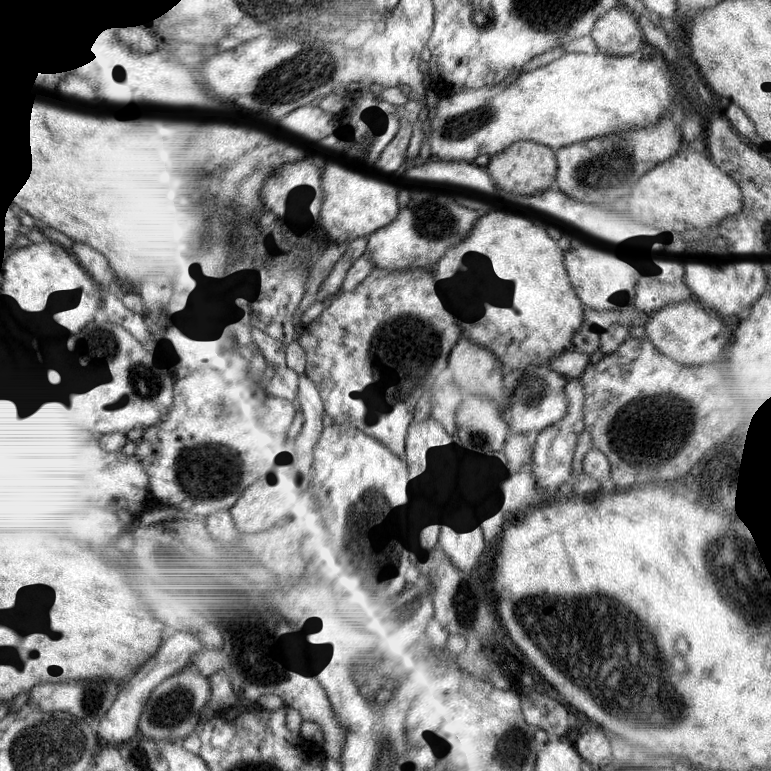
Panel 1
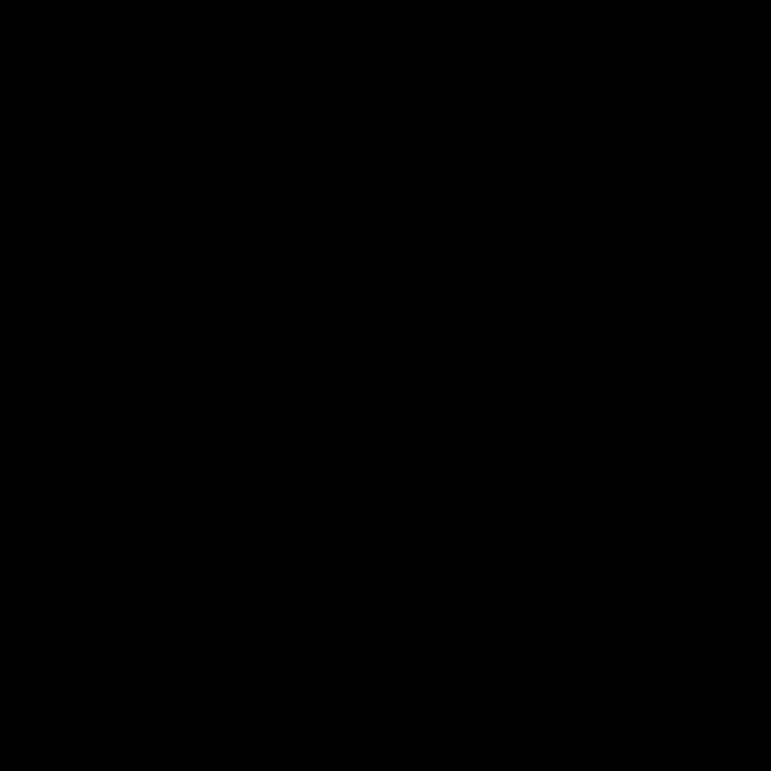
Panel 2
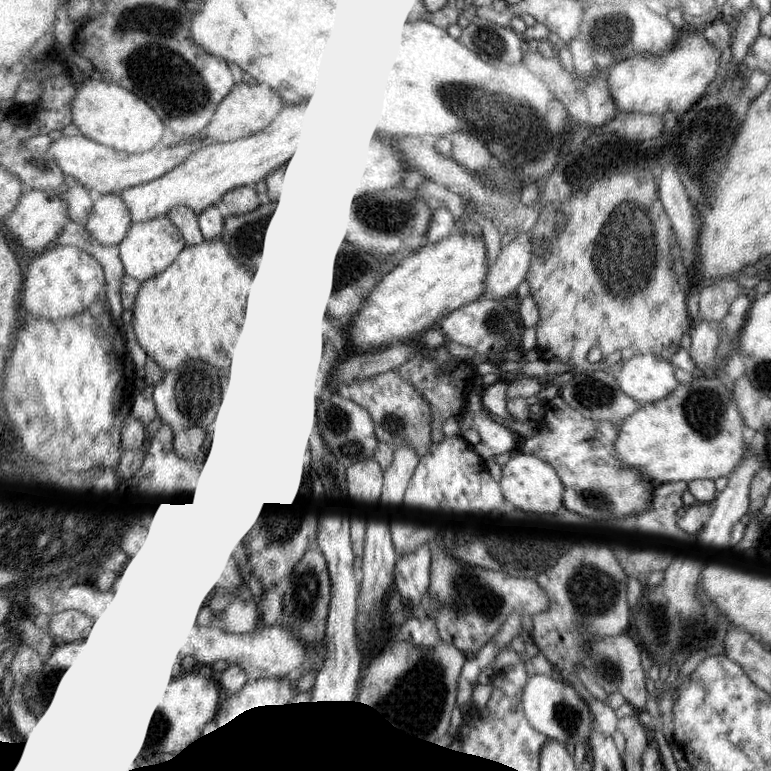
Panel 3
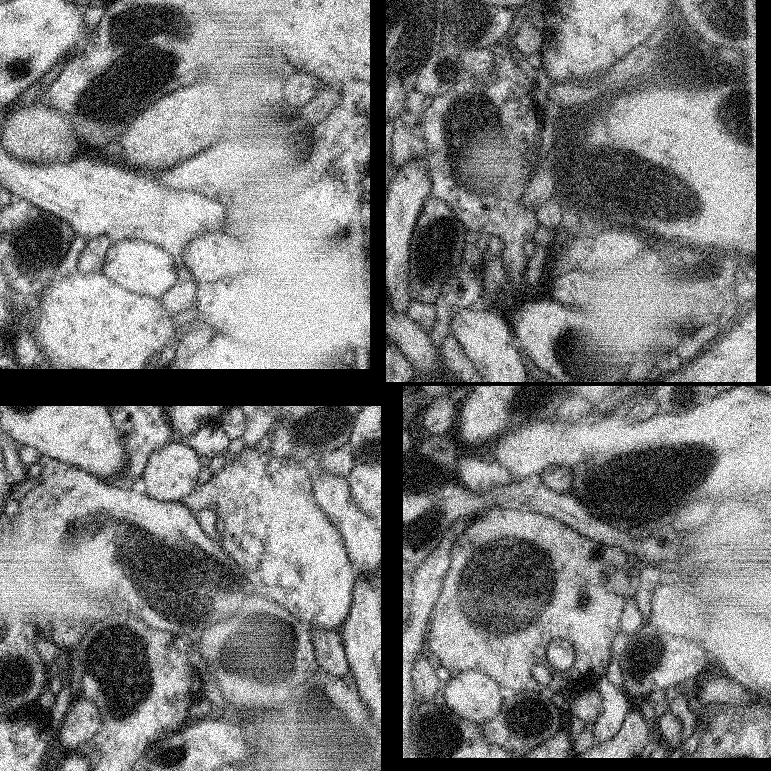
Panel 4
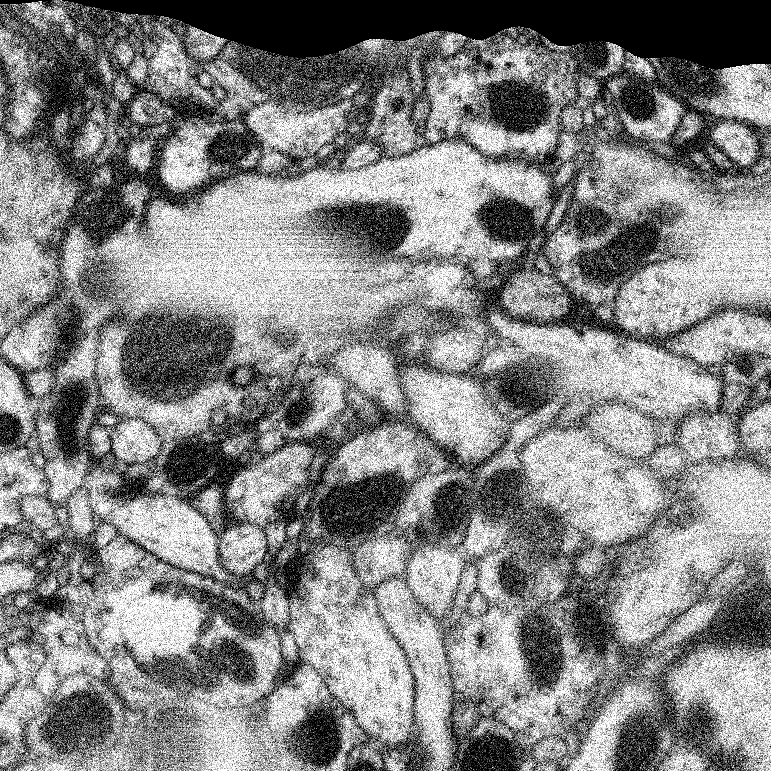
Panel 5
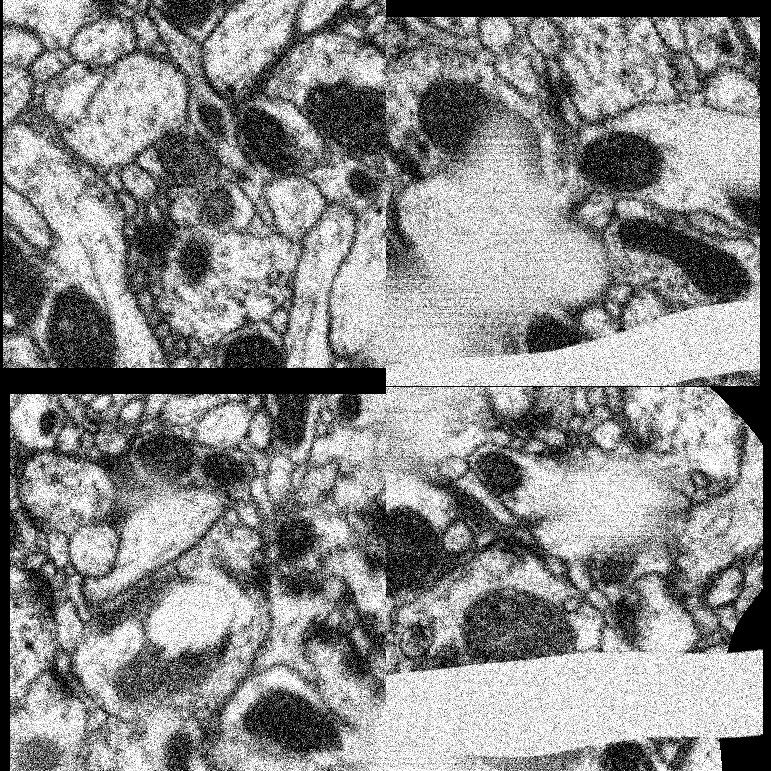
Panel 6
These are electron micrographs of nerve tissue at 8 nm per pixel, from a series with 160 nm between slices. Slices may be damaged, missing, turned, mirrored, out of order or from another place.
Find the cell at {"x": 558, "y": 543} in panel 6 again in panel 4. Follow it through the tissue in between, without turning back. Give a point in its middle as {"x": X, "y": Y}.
{"x": 476, "y": 476}

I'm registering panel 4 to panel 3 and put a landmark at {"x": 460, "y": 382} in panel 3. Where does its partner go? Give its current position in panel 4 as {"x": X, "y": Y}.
{"x": 674, "y": 723}

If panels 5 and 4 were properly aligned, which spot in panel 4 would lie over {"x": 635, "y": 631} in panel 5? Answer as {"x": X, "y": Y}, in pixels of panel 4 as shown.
{"x": 575, "y": 103}

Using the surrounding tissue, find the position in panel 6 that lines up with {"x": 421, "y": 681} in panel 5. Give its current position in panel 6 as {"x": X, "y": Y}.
{"x": 319, "y": 288}

